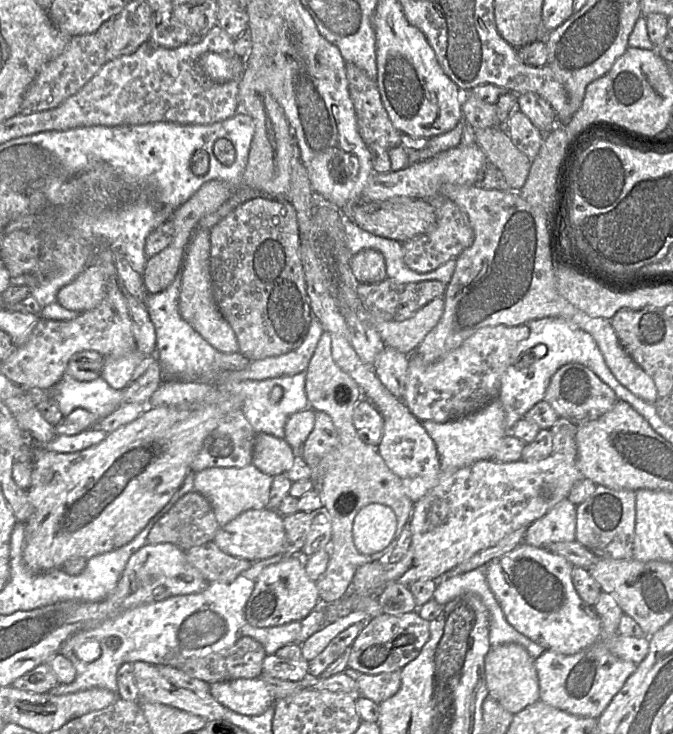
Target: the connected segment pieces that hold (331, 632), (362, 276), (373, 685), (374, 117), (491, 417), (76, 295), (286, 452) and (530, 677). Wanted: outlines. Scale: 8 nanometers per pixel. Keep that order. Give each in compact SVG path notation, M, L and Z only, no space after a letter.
M353 611L346 616L338 618L331 624L323 627L323 631L316 633L301 644L302 657L310 661L318 656L326 646L349 626L367 621L369 616L364 611Z
M373 249L353 254L350 269L358 283L378 283L387 278L384 257Z
M400 671L377 675L361 674L356 680L359 696L379 704L393 696L400 687Z
M346 62L345 67L348 90L356 114L358 132L364 143L368 147L372 144L378 144L388 150L401 145L402 134L394 127L384 108L376 80L370 78L363 69L352 62Z
M498 398L490 401L480 410L464 417L448 421L426 420L422 426L434 441L441 463L441 472L451 472L479 460L490 460L498 449L503 437L509 433L505 411Z
M114 262L108 263L106 266L89 266L74 281L59 290L57 302L68 310L78 311L80 313L94 309L105 297L106 279L111 273L115 274L115 272Z
M257 433L254 440L252 465L273 477L287 472L292 467L296 454L284 438Z
M506 643L492 646L485 656L484 664L488 695L511 714L516 714L539 700L535 660L520 644Z

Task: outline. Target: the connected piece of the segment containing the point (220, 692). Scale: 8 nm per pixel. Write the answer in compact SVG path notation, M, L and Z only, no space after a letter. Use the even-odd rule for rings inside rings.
M259 678L215 682L209 688L221 705L246 716L261 715L276 701Z

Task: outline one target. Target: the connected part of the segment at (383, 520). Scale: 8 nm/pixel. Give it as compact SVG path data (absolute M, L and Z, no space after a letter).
M371 503L362 508L354 518L355 547L365 555L382 551L392 542L396 527L396 516L390 507Z

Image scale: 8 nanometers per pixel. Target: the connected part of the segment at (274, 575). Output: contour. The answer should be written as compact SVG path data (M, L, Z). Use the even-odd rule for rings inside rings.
M308 555L292 556L263 569L246 603L245 617L249 624L263 628L301 621L319 605L316 583L308 577L305 570L306 557Z

